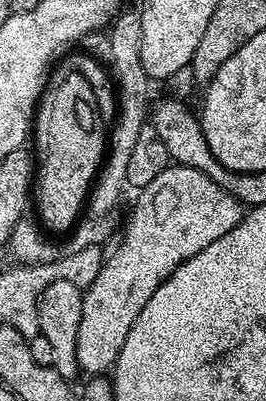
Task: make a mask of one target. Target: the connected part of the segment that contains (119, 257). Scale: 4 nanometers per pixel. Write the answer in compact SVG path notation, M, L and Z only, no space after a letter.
M168 165L165 170L158 172L158 176L154 176L154 180L150 180L150 184L139 187L137 194L140 195L128 214L128 223L124 226L124 235L116 251L105 257L98 276L83 291L82 320L78 324L76 347L78 364L88 376L104 376L111 371L118 360L118 352L122 352L122 344L126 344L130 328L155 290L175 272L181 262L209 247L220 236L226 236L226 232L233 230L246 213L242 203L233 194L226 192L226 188L214 184L210 176L189 166Z

